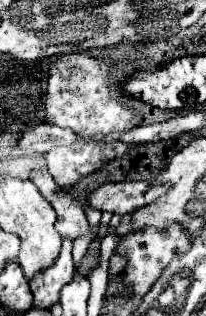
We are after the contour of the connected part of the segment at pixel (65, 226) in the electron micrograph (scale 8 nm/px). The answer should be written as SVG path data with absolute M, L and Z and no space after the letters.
M39 169L31 171L29 179L39 187L41 195L55 209L55 213L57 213L55 227L63 237L77 239L77 237L83 237L91 231L89 223L85 219L85 213L83 213L83 205L77 199L69 197L59 187L55 187L55 181L47 171L39 171Z

